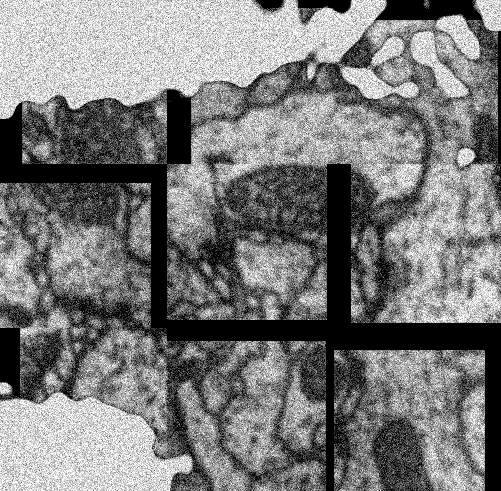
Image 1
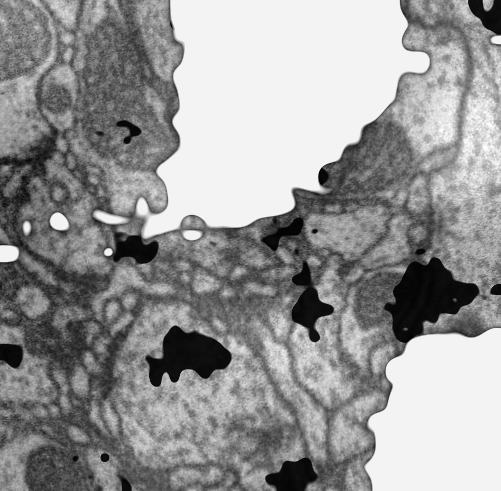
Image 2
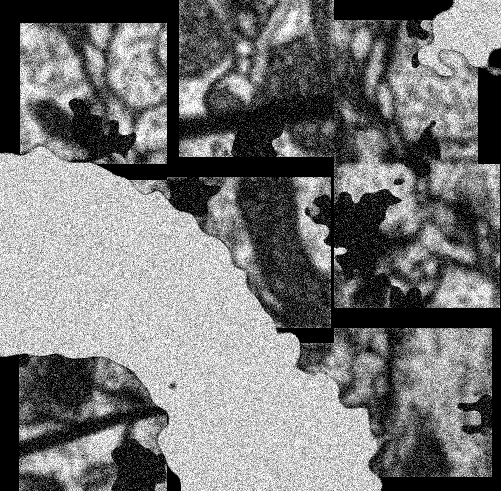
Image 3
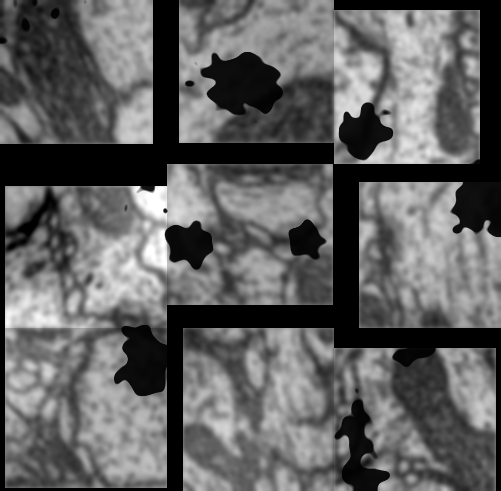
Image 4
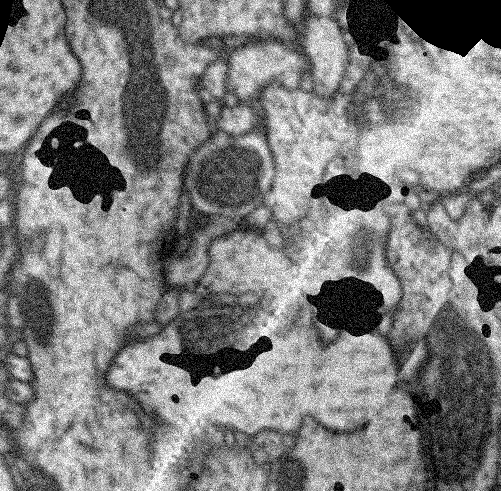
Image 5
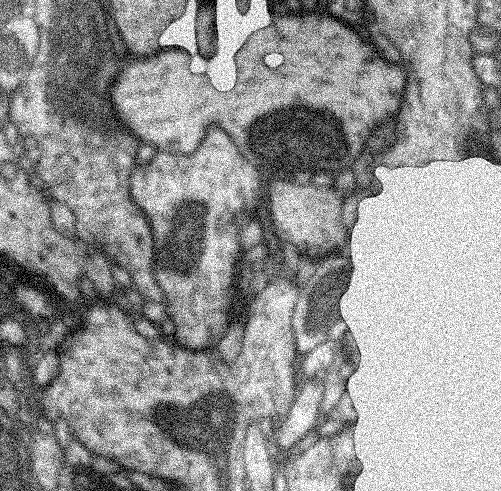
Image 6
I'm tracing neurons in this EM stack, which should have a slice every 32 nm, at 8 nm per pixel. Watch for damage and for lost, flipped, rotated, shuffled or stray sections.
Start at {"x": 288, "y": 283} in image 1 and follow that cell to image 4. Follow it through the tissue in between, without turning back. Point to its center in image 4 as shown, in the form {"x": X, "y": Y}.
{"x": 281, "y": 209}

